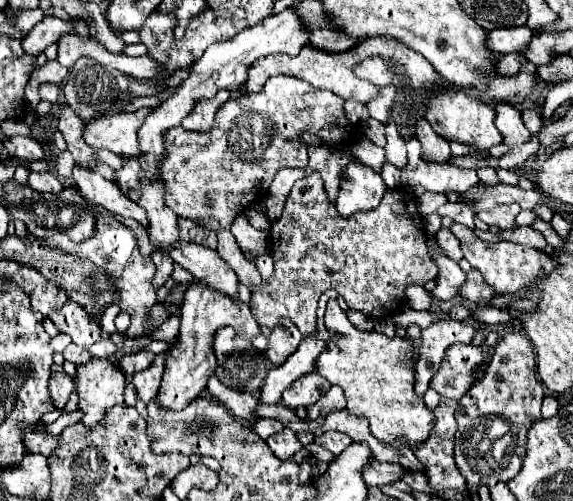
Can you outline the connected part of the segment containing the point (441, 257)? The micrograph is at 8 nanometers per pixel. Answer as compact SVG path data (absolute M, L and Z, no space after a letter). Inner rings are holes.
M434 245L434 249L438 253L434 257L434 263L438 265L438 285L432 289L432 297L448 301L448 299L458 297L458 291L460 291L460 285L466 279L466 273L458 267L458 263L448 259L446 251L442 251L436 245Z

